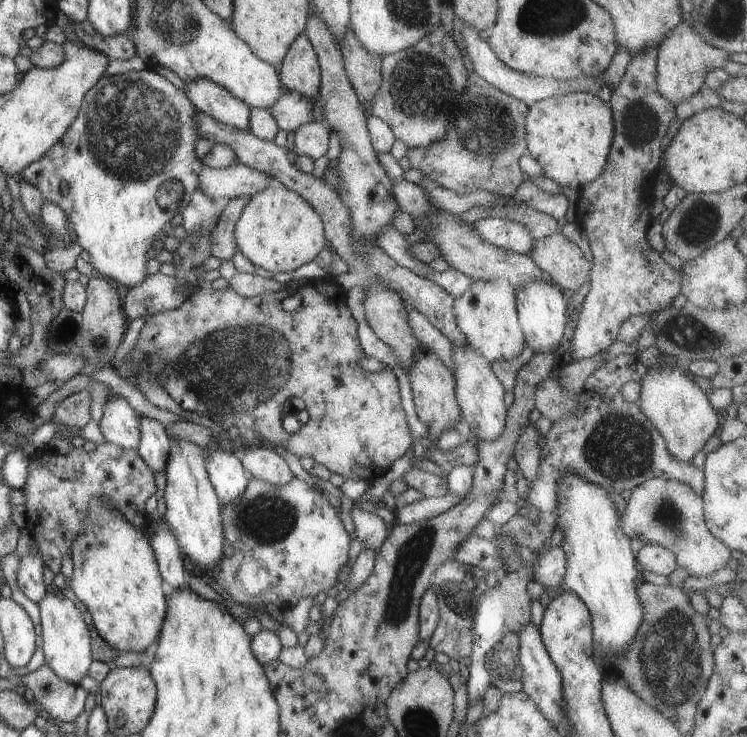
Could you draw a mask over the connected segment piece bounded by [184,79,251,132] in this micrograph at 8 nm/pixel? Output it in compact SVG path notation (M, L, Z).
M197 79L184 84L184 92L196 110L225 126L250 131L251 108L235 98L226 88L209 79Z

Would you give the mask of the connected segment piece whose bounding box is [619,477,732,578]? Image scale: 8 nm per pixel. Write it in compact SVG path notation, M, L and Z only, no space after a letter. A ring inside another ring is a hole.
M661 477L646 480L632 489L626 510L619 515L622 533L628 539L638 538L645 544L658 544L676 556L677 568L683 567L690 577L706 577L724 569L731 558L731 549L717 540L704 519L703 498L688 485Z

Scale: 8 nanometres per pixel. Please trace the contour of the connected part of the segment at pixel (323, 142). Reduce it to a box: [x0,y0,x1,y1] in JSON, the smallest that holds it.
[294,122,331,161]

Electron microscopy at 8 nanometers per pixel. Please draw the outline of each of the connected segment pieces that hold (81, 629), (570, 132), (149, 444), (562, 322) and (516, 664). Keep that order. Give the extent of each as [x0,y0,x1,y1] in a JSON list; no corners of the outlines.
[[38,592,93,685],[525,91,614,191],[137,416,171,474],[515,281,567,354],[485,633,523,680]]

